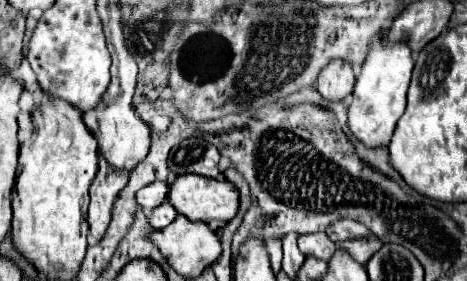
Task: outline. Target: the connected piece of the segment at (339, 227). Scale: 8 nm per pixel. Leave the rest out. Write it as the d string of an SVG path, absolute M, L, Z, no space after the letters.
M341 218L341 220L333 222L325 232L327 232L327 236L329 236L335 244L339 244L339 242L343 242L343 240L349 240L349 238L355 238L355 236L369 236L369 234L371 234L367 226L351 220L351 218Z

